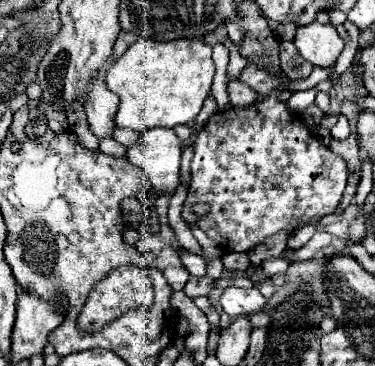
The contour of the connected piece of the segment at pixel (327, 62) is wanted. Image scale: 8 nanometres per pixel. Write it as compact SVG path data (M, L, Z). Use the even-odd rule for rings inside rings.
M310 24L298 28L294 44L302 58L330 72L334 72L336 60L344 50L344 40L336 34L332 24Z

